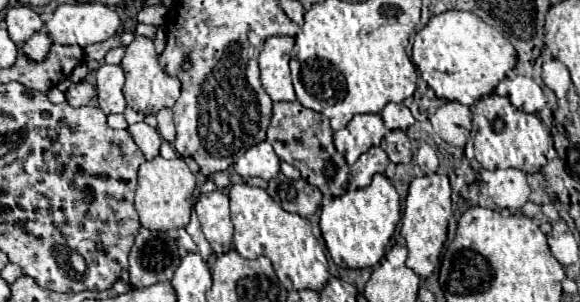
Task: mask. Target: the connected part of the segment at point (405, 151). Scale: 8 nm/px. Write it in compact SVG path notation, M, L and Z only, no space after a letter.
M400 129L388 131L382 141L382 149L388 153L392 163L410 163L412 161L412 143L408 135Z

